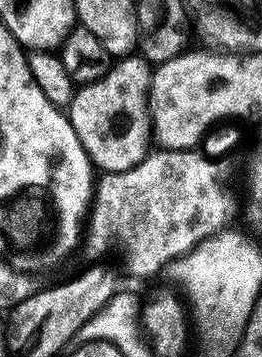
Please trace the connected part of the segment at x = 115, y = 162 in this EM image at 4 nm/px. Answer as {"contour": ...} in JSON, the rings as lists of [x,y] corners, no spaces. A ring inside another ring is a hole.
{"contour":[[[132,55],[116,60],[100,81],[89,81],[76,88],[69,106],[71,126],[96,170],[127,172],[147,160],[153,145],[152,72],[152,66],[143,56]]]}

